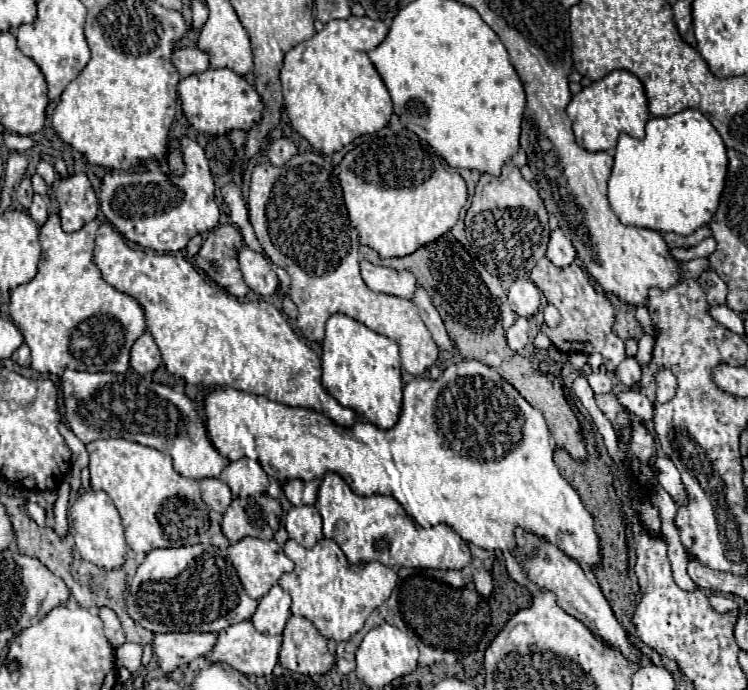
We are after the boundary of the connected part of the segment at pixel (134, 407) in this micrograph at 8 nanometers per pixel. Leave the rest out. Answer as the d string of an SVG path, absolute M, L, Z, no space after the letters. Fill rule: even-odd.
M64 371L60 377L62 383L62 397L64 397L64 417L70 427L70 431L82 439L84 443L96 441L96 439L108 439L108 437L120 437L126 441L134 441L158 451L164 451L172 455L174 469L182 477L190 479L204 479L204 477L220 477L222 469L228 465L228 461L212 447L210 439L206 437L200 411L194 399L190 399L184 393L176 393L174 389L154 383L150 375L142 377L134 371L128 373L78 373L78 371Z

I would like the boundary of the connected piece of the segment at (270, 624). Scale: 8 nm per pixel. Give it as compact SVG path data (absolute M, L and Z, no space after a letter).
M274 585L260 599L258 609L250 621L260 633L282 635L288 617L290 617L290 595L280 585Z

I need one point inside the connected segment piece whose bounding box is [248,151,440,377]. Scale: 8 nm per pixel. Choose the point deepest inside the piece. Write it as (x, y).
(303, 196)

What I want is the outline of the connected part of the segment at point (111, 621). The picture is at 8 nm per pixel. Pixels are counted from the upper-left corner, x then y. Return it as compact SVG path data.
M102 607L102 609L100 609L100 619L104 621L104 631L106 631L108 641L110 641L114 647L124 645L126 637L124 637L124 631L122 631L122 625L120 625L116 613L114 613L112 609L108 609L108 607Z

